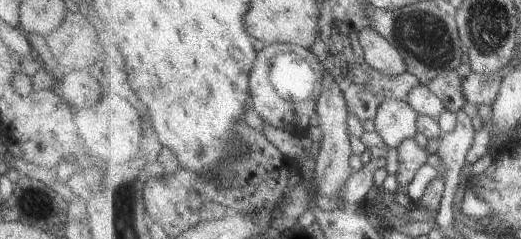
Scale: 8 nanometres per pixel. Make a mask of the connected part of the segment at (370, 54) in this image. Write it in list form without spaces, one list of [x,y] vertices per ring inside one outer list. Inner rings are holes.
[[[372,27],[362,29],[359,39],[366,62],[385,75],[398,76],[409,70],[402,53]]]

